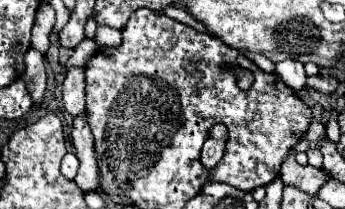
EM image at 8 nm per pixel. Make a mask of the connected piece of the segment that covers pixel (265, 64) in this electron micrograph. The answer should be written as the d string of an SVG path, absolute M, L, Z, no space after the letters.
M248 53L248 57L262 69L262 71L266 71L266 73L274 73L274 63L270 61L270 59L266 59L264 55L260 55L260 53Z

